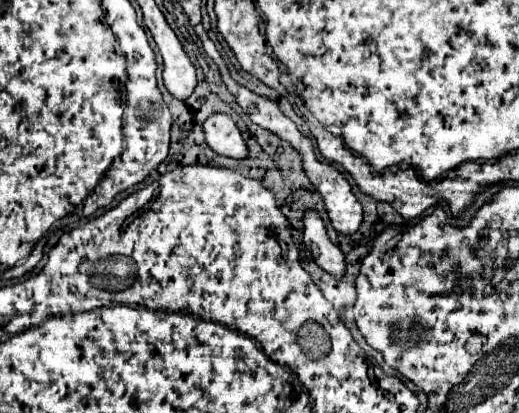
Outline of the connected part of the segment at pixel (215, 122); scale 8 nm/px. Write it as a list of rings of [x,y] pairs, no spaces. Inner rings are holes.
[[[220,113],[212,115],[204,123],[204,133],[206,133],[206,143],[212,151],[216,151],[222,157],[232,157],[232,159],[246,159],[248,157],[248,147],[236,127],[236,123]]]

